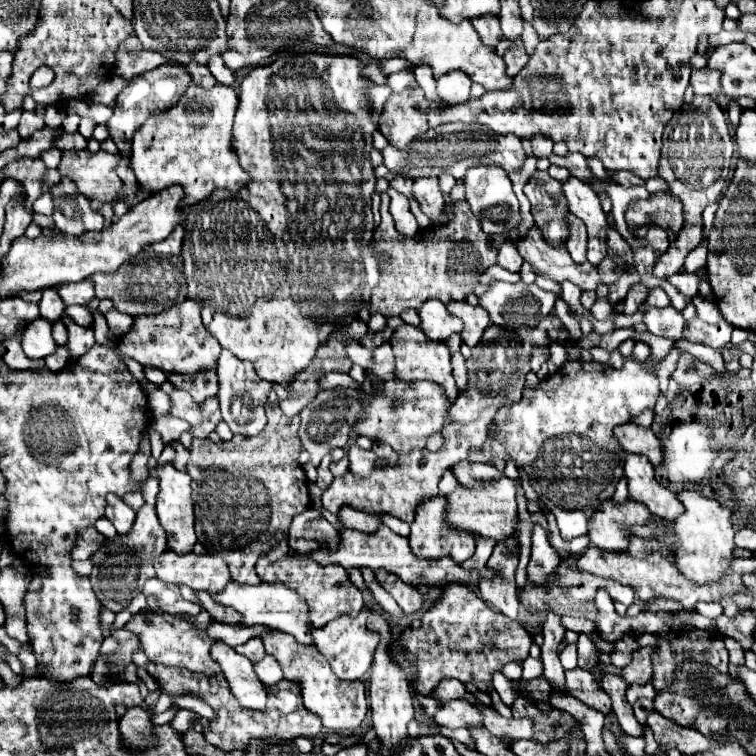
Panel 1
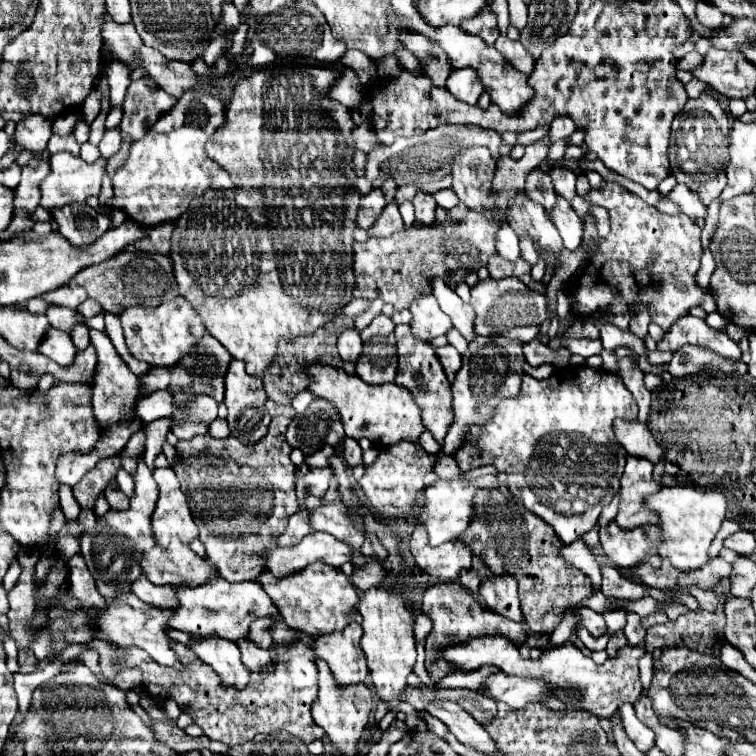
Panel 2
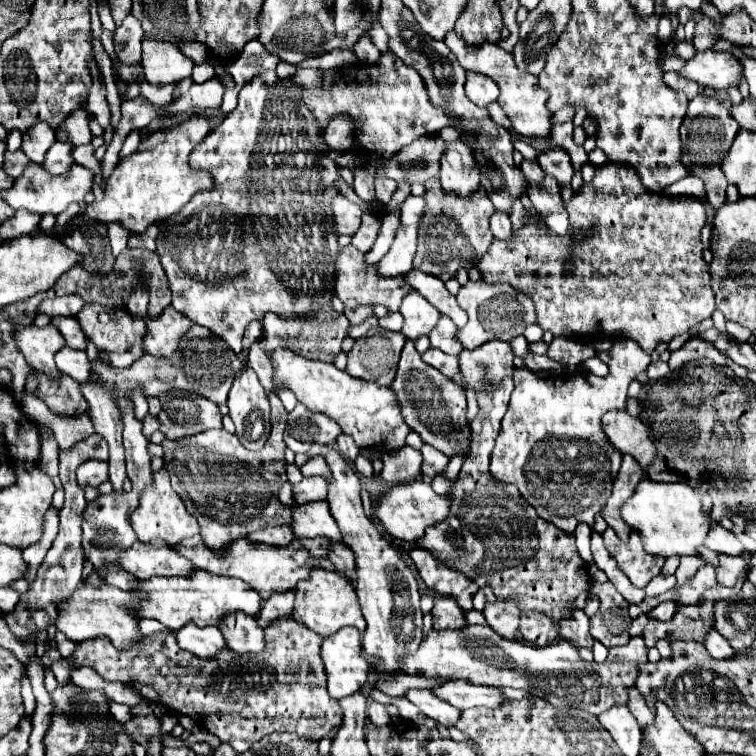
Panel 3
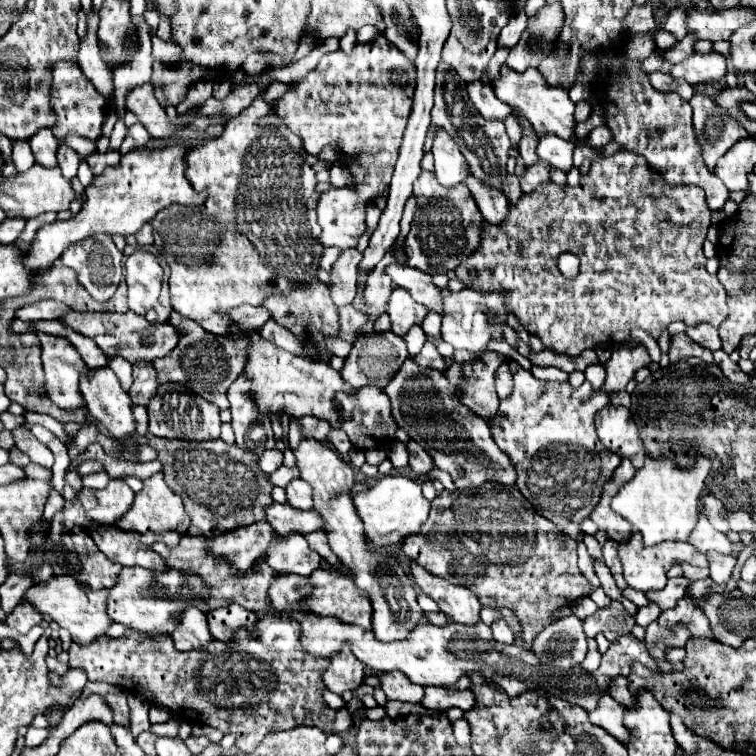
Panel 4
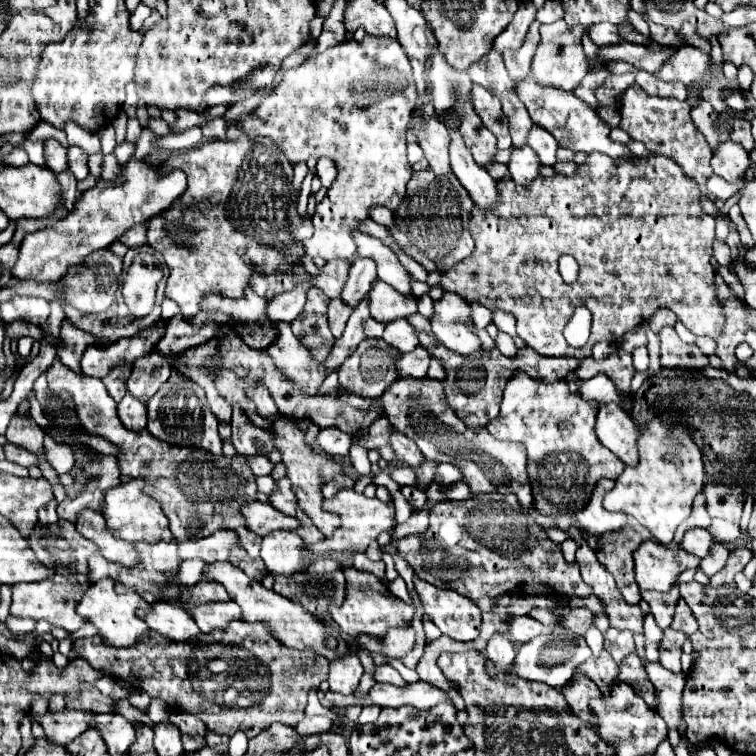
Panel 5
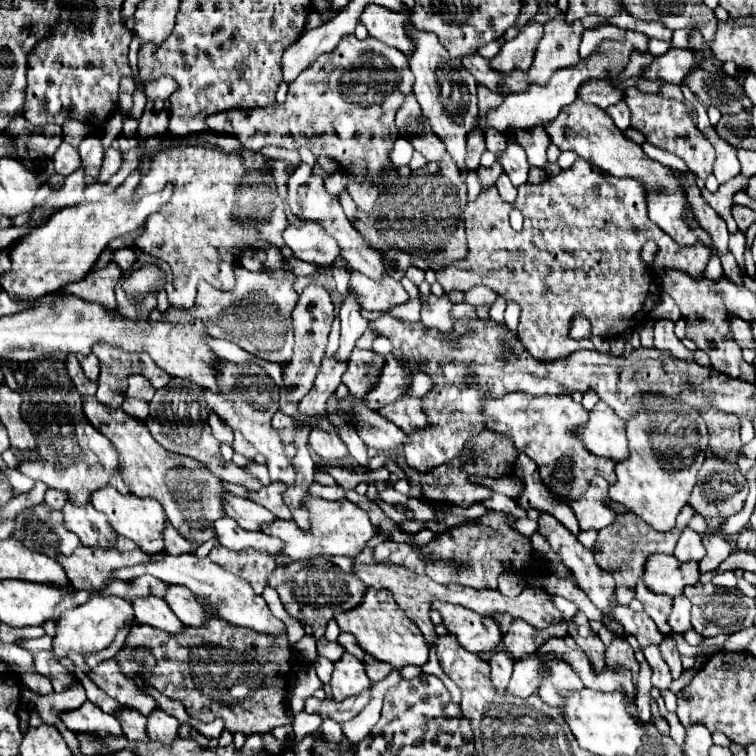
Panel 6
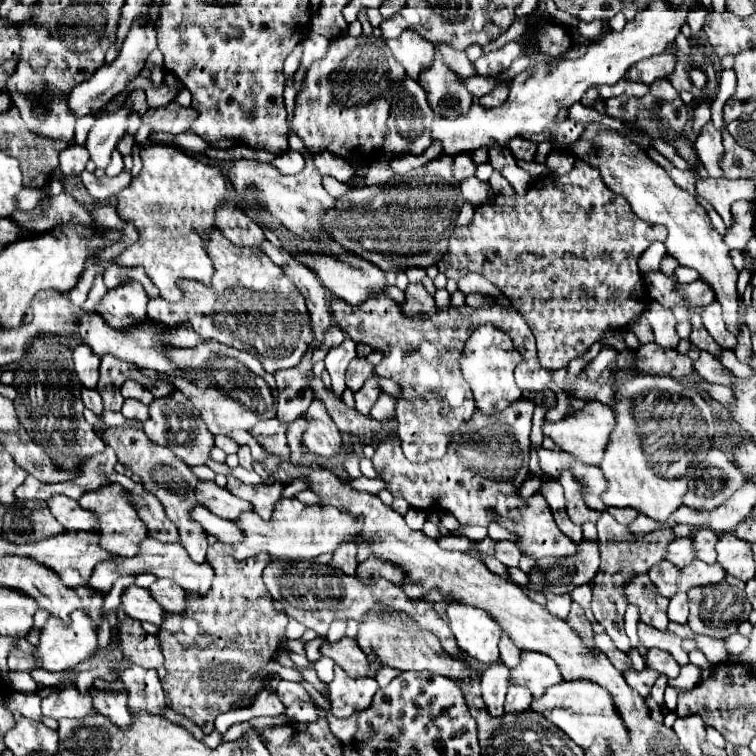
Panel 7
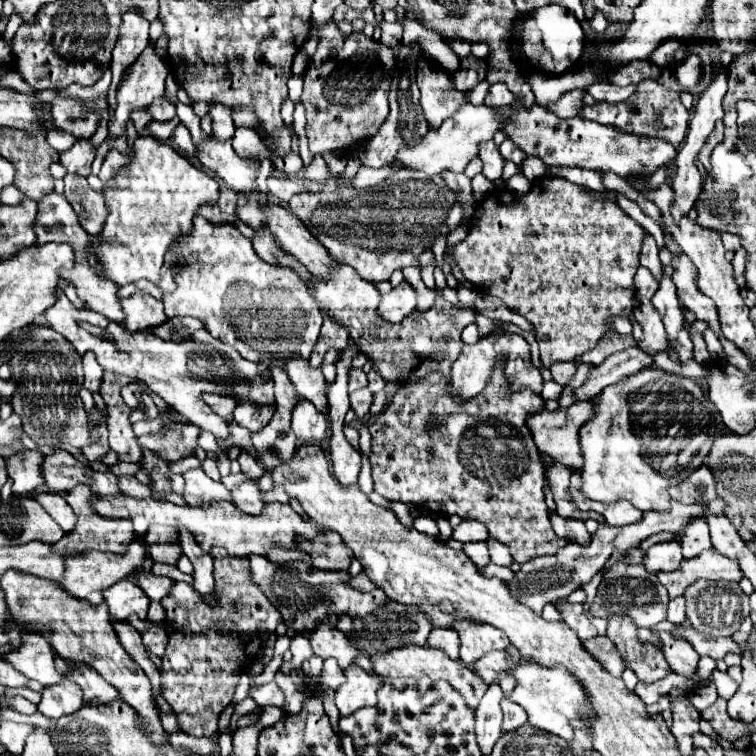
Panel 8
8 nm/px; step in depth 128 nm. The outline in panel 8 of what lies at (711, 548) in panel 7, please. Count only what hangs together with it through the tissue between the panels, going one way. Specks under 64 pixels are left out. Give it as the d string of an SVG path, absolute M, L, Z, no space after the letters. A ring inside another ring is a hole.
M696 518L692 520L684 532L682 532L682 538L680 538L680 544L682 544L682 554L684 558L696 558L700 556L704 550L710 550L712 548L712 542L710 542L710 532L708 532L708 524L704 518Z

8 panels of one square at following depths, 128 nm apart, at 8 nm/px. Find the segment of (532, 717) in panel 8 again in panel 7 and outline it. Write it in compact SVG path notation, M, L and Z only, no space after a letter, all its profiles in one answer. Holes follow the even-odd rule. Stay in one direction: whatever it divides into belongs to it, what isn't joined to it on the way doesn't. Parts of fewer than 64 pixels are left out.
M570 680L570 682L560 682L556 686L550 686L540 700L532 702L530 708L542 712L552 724L564 730L582 748L590 748L592 740L598 736L606 740L614 740L618 744L628 744L630 740L628 728L620 718L620 714L616 712L612 694L590 680Z

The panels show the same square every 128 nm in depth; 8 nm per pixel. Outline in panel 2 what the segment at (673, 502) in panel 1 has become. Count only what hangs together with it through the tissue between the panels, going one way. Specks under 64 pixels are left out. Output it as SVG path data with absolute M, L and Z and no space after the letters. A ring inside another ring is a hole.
M628 456L626 468L622 474L622 488L620 488L620 510L616 516L618 526L622 528L636 528L642 524L656 524L660 518L656 512L644 508L644 498L654 492L660 492L660 484L652 478L652 464L644 458Z

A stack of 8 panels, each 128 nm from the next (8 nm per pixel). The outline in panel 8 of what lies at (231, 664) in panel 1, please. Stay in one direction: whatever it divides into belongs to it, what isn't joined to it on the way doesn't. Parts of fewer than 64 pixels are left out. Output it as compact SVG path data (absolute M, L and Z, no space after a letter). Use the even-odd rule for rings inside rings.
M120 580L106 588L104 600L110 606L110 614L118 620L126 620L130 614L138 614L138 618L144 620L150 606L150 600L144 596L142 588L130 580Z

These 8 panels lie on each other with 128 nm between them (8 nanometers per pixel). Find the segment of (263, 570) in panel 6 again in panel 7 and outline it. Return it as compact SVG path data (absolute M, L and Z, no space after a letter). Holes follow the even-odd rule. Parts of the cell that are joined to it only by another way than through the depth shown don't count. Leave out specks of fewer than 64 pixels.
M216 542L208 546L206 560L216 572L212 588L204 598L189 599L184 616L168 616L164 624L164 638L168 634L168 638L172 638L172 642L168 644L172 646L160 648L166 656L164 668L168 676L162 682L170 708L198 724L204 734L210 734L214 730L214 714L210 712L214 712L216 704L224 704L224 700L216 696L216 685L220 692L225 687L236 687L239 692L246 692L251 678L258 676L260 669L276 655L289 618L272 608L272 596L262 582L262 570L272 560L270 556L258 554L252 558L236 560L234 554L228 552L228 546ZM204 676L206 688L202 686ZM188 710L192 714L186 714Z

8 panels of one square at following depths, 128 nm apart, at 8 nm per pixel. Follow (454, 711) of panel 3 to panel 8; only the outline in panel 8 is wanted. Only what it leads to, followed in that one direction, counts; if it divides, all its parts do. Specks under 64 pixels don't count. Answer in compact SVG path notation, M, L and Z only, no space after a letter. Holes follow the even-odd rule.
M320 624L320 628L314 628L308 634L308 638L312 642L312 650L316 656L324 660L336 658L342 670L352 666L354 658L362 654L360 648L352 640L348 640L340 630L336 630L336 626L332 624Z

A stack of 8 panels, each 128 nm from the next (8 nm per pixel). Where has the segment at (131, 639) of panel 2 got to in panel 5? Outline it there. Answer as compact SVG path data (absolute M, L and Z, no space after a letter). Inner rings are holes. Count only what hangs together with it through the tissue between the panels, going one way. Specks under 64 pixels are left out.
M40 580L40 582L30 582L30 584L14 584L12 586L12 606L10 606L10 614L16 618L34 618L34 620L48 620L52 626L60 626L68 632L76 632L82 624L84 618L76 614L76 606L80 602L82 596L88 589L88 584L74 588L74 583L68 583L68 580Z

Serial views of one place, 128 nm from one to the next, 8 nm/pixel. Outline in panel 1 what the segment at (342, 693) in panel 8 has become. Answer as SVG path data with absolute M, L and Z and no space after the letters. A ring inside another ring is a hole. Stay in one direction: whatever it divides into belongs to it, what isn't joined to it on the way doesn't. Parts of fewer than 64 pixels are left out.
M364 606L356 618L340 616L336 620L328 622L326 626L312 630L314 646L320 648L320 652L324 652L324 656L328 658L328 662L332 666L332 672L342 680L360 680L372 666L376 648L380 644L380 634L368 628L368 624L366 624L368 616L370 616L370 608ZM215 622L209 627L208 633L211 638L222 640L235 648L251 638L259 637L264 630L269 629L263 625L239 627Z

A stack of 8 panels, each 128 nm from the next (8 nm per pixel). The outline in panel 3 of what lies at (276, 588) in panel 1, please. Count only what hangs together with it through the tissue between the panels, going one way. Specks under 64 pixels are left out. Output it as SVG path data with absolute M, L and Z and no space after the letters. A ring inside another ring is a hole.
M196 570L196 576L192 578L160 578L154 576L150 580L136 582L136 588L140 590L140 602L132 608L142 618L154 618L162 622L164 626L178 632L182 626L194 622L196 626L218 626L224 614L232 612L246 612L248 616L256 616L262 608L262 596L244 584L240 578L228 578L228 576L216 576L206 570Z

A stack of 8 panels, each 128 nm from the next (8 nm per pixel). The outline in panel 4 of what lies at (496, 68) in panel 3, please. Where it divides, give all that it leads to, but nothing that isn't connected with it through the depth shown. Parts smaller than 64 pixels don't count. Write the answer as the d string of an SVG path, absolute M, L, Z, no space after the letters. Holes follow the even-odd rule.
M506 64L500 68L500 76L492 78L492 88L496 96L506 102L520 120L526 120L538 138L546 134L556 134L564 140L570 140L574 134L574 102L568 98L568 92L558 86L548 86L542 74L536 68L528 68L526 72L514 72Z

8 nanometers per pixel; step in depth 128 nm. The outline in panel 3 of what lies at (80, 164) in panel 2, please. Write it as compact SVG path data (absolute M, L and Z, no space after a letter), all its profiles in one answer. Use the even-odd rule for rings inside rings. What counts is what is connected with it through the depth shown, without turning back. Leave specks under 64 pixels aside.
M30 164L26 168L26 172L20 178L16 178L14 186L10 190L2 192L2 196L6 194L4 200L8 200L8 204L14 210L24 208L28 212L36 212L42 216L44 214L60 214L68 208L68 204L72 204L72 202L82 204L84 202L86 194L92 192L92 178L94 178L94 174L80 164L72 164L64 176L52 176L52 174L44 172L38 164Z

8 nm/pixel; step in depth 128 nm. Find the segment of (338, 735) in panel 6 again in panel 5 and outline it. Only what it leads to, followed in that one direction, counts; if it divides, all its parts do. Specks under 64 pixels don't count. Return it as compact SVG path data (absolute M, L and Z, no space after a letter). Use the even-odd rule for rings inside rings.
M305 716L295 726L303 736L326 733L335 726L335 722L323 716Z

